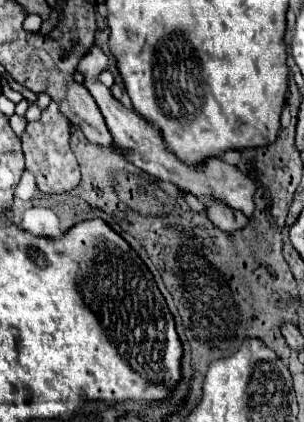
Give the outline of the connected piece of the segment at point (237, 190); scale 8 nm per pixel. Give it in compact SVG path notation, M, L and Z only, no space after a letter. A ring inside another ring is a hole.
M93 45L85 55L83 59L79 61L79 67L77 71L85 77L83 85L87 87L87 91L93 95L95 103L99 105L103 117L105 117L105 123L115 139L115 145L119 145L119 149L123 151L123 157L127 161L131 161L135 167L139 167L141 171L149 173L151 177L159 179L159 181L169 181L173 185L177 185L181 191L187 191L187 193L193 193L197 199L201 201L209 201L209 199L217 199L217 201L223 201L227 207L231 209L239 209L243 211L247 217L253 215L255 211L255 203L253 203L253 197L255 197L255 191L257 191L257 183L247 177L245 173L241 173L235 165L229 165L221 159L209 159L203 167L187 167L185 163L179 163L179 159L175 159L175 155L171 155L171 151L167 151L163 147L163 139L159 135L159 131L147 123L141 115L137 115L135 111L123 107L113 95L111 91L97 79L99 73L103 69L107 69L107 57L103 55L103 51Z

